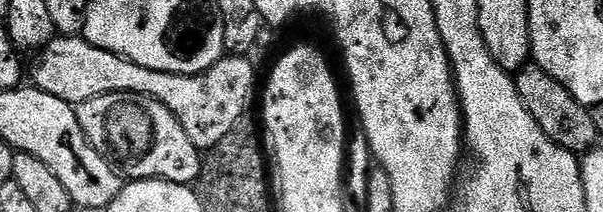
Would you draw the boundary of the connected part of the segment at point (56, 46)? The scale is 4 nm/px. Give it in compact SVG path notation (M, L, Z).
M56 35L44 49L34 58L35 66L30 66L29 77L32 77L34 88L45 91L49 95L57 95L65 103L78 107L89 99L97 99L110 93L136 93L142 97L157 99L159 105L164 105L173 113L175 121L181 123L185 135L189 135L191 143L200 151L206 151L221 143L229 131L233 131L233 123L248 112L247 104L251 101L251 92L255 89L255 69L243 55L225 55L213 67L204 73L181 75L169 71L153 71L149 67L141 67L121 55L113 55L101 47L93 47L82 35Z

